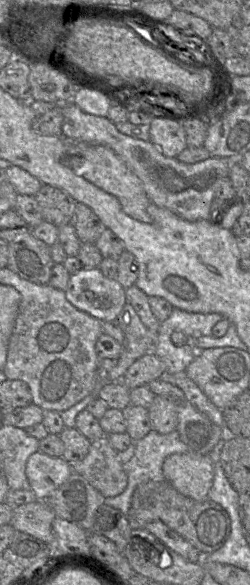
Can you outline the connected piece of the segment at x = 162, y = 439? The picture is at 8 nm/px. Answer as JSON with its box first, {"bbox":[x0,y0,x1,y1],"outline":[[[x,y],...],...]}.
{"bbox":[104,430,189,516],"outline":[[[152,430],[135,442],[134,456],[123,464],[123,470],[127,475],[126,489],[118,496],[105,498],[104,504],[127,516],[136,487],[142,482],[164,481],[162,466],[165,459],[172,454],[189,451],[189,447],[181,441],[176,430],[170,434],[160,434]]]}

